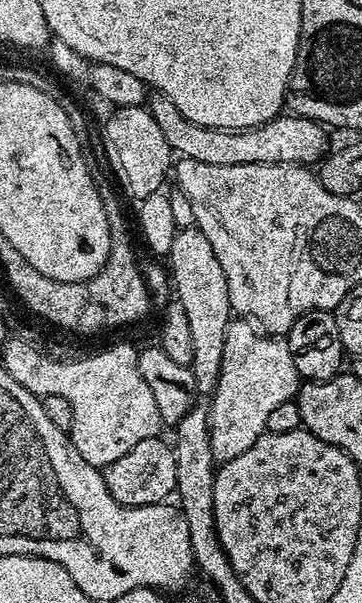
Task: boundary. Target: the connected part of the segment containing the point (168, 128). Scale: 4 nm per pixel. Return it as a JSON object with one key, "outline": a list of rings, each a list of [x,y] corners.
{"outline":[[[153,92],[147,98],[146,108],[150,115],[154,115],[154,123],[158,123],[162,135],[166,135],[166,143],[170,143],[173,154],[189,157],[198,163],[214,163],[218,167],[294,164],[308,167],[313,164],[311,161],[319,162],[329,152],[329,130],[309,117],[281,115],[253,129],[207,129],[181,115],[164,93]]]}

